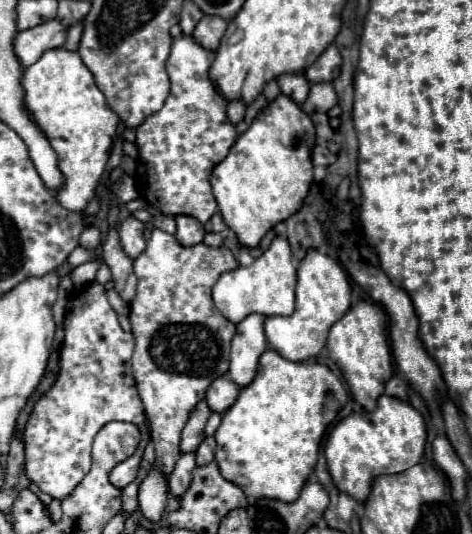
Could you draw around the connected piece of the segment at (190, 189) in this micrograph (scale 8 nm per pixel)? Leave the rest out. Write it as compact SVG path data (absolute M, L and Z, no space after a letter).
M182 34L172 40L172 50L166 60L170 94L162 110L150 114L136 128L134 142L138 148L134 180L140 198L162 214L186 214L198 218L202 224L218 212L210 188L210 172L228 154L228 148L232 148L238 136L234 124L226 116L228 102L216 92L208 78L214 56L212 50L202 48L192 36Z

